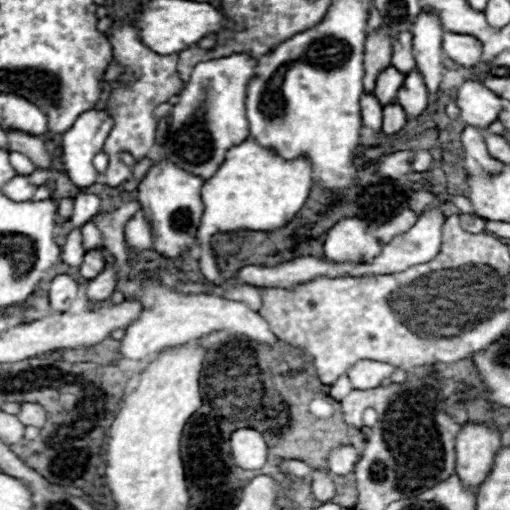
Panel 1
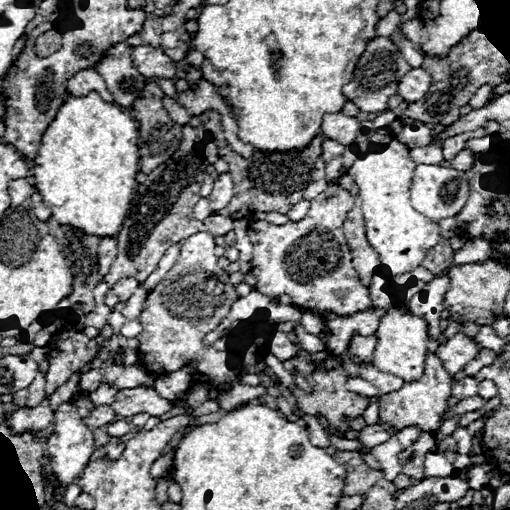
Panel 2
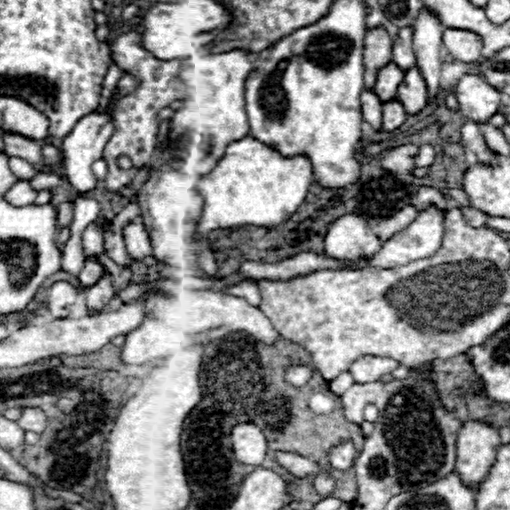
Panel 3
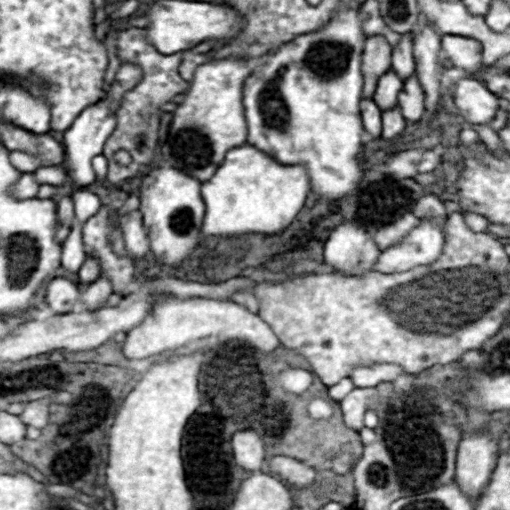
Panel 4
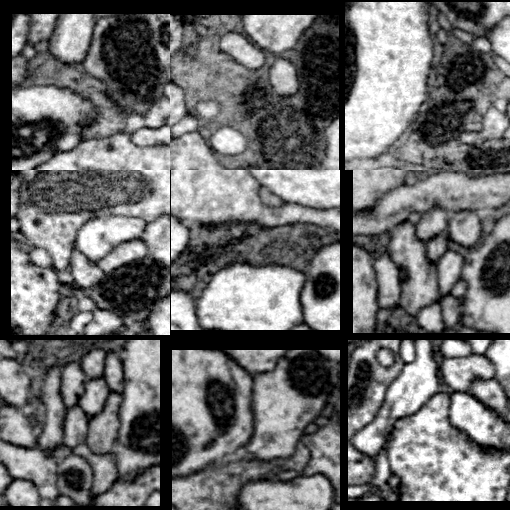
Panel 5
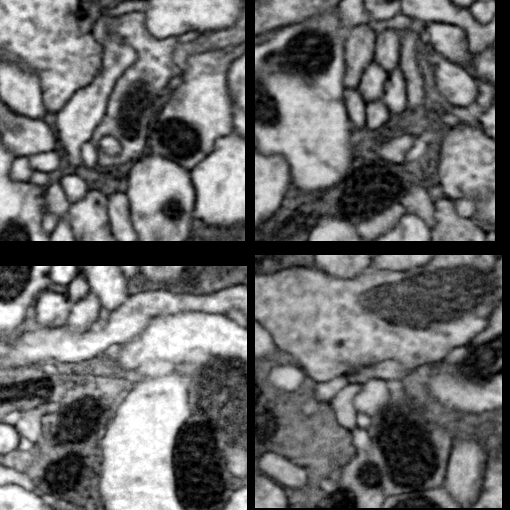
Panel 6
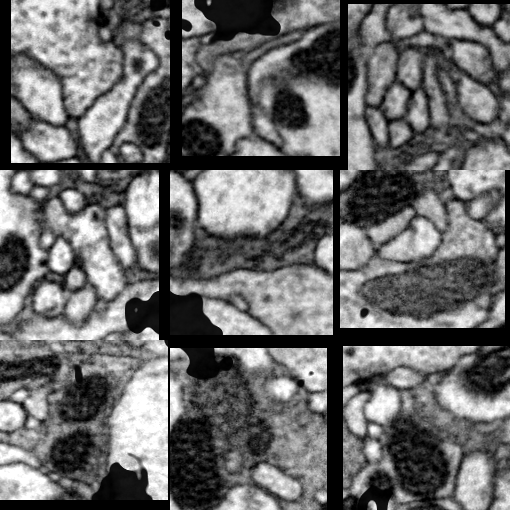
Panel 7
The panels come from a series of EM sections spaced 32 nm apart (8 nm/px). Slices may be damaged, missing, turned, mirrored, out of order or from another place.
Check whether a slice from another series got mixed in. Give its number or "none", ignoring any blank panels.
2

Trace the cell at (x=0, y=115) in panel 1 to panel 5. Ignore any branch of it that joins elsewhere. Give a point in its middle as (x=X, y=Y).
(x=483, y=428)

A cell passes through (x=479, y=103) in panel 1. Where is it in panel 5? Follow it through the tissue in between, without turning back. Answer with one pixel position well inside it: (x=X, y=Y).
(x=6, y=378)

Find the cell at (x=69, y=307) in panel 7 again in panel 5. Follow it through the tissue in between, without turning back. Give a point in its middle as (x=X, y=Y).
(x=430, y=223)

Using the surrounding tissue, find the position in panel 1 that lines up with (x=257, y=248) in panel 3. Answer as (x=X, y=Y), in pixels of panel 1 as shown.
(x=257, y=253)

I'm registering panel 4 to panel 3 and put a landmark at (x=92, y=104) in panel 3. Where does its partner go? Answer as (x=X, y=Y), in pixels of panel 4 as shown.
(x=92, y=99)

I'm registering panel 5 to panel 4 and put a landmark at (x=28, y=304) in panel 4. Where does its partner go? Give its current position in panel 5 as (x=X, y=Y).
(x=499, y=224)

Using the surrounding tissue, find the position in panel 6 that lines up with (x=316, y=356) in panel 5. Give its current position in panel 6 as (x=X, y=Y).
(x=175, y=156)

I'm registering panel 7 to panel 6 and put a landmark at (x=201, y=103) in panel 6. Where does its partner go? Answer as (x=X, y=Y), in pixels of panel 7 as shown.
(x=222, y=104)

